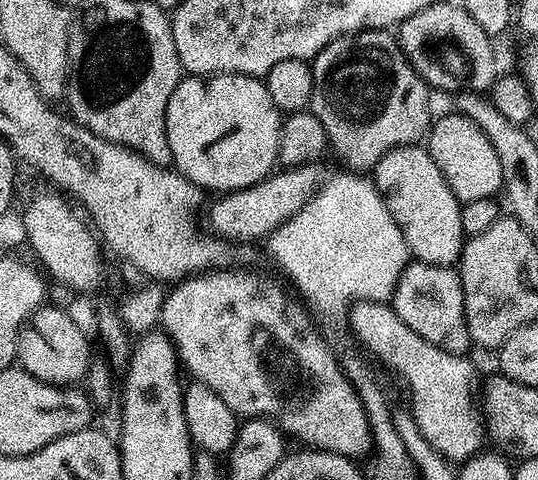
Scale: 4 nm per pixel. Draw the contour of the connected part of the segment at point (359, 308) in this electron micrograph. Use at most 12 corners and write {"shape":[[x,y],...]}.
{"shape":[[352,302],[356,340],[403,381],[442,458],[484,449],[481,377],[387,302]]}

